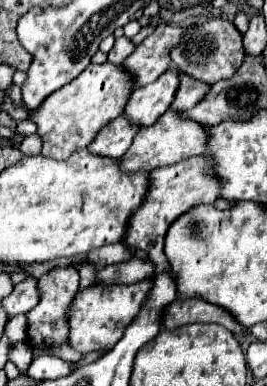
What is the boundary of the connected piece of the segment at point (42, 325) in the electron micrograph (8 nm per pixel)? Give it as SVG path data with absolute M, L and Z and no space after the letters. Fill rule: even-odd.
M57 266L49 270L45 276L39 280L39 290L41 290L41 300L39 304L27 312L29 318L29 338L27 342L33 348L45 348L45 346L59 346L67 340L69 336L69 324L67 324L67 310L69 302L79 290L79 270L73 266Z

